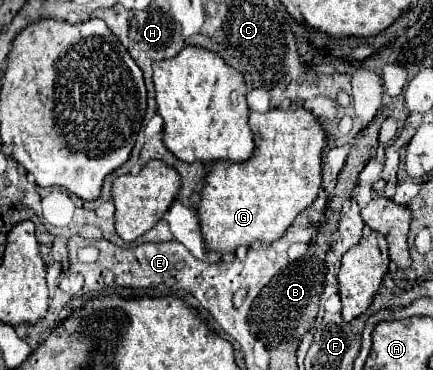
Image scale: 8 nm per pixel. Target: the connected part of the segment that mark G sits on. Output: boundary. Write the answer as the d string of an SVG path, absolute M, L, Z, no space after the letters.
M303 107L285 109L285 111L269 109L267 113L253 111L249 115L249 125L255 135L253 157L243 163L217 161L213 169L207 173L207 183L201 189L201 201L195 205L205 243L209 251L217 255L233 253L241 245L251 247L255 239L259 239L265 245L277 241L289 229L295 217L315 201L317 191L321 187L321 179L323 179L321 157L323 157L323 149L327 147L327 135L323 125L311 111Z

